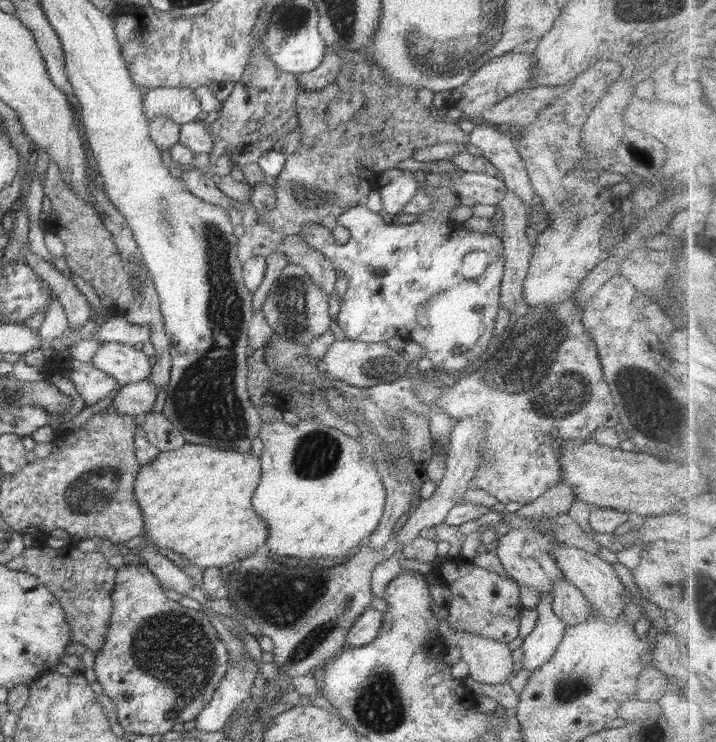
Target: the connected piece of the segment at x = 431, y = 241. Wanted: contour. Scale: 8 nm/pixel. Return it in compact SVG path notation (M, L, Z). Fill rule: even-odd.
M423 179L421 194L434 197L436 205L424 211L425 213L420 215L416 222L406 225L386 223L380 213L371 212L363 204L346 210L339 217L341 225L346 227L346 230L350 230L348 242L337 244L330 229L318 222L311 222L298 236L311 249L321 252L322 258L326 258L337 271L337 278L348 279L347 290L340 299L340 312L337 315L337 324L348 339L384 343L394 336L400 336L406 342L420 344L424 348L423 355L428 356L434 366L453 374L463 371L468 364L478 360L492 342L501 280L505 272L505 248L503 240L496 235L468 231L450 219L450 213L461 204L458 194L454 194L452 190L442 186L426 186ZM474 251L487 252L489 264L482 276L468 280L460 274L460 266L462 258L468 252Z

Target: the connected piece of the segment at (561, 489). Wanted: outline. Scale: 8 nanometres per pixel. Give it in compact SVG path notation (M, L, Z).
M560 482L539 496L534 502L522 505L518 511L512 512L512 514L521 517L536 517L537 519L568 514L575 499L569 485Z

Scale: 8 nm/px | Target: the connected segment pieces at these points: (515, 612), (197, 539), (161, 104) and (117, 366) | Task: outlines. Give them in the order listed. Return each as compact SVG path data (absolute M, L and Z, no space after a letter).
M447 557L442 567L435 568L434 572L452 592L445 606L449 612L447 622L453 630L470 632L506 645L519 637L524 606L518 585L510 576L490 572L460 557Z
M186 443L176 450L159 451L154 461L142 465L134 479L133 493L142 511L145 534L161 551L183 556L205 569L222 568L252 556L267 541L267 524L251 503L260 479L261 459L252 450L234 452Z
M153 88L143 98L143 113L146 119L168 117L176 124L186 124L198 120L200 101L192 89Z
M101 342L91 362L112 375L118 384L136 384L151 375L153 359L135 347L118 342Z

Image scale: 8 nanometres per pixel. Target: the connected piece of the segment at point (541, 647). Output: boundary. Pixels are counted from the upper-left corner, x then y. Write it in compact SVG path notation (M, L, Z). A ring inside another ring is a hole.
M550 595L540 598L539 604L535 606L538 622L520 646L524 655L523 669L529 675L552 658L565 634L566 626L554 614L551 603Z

